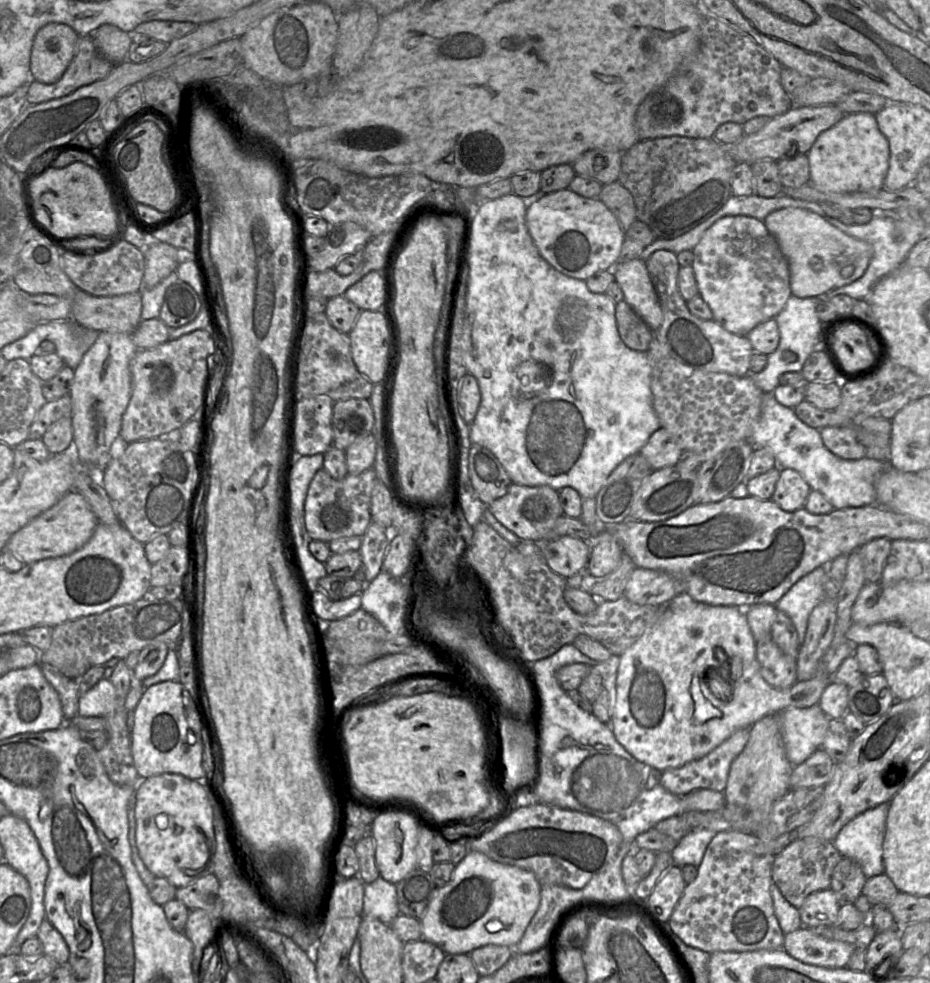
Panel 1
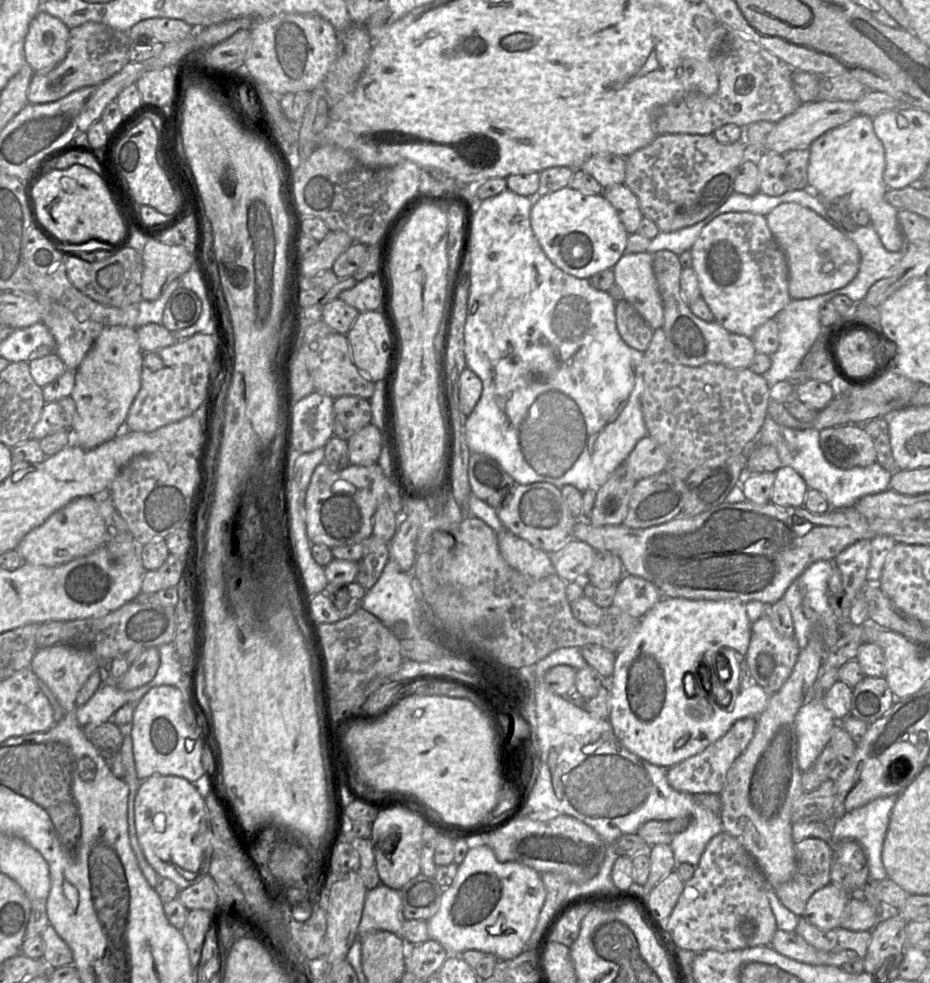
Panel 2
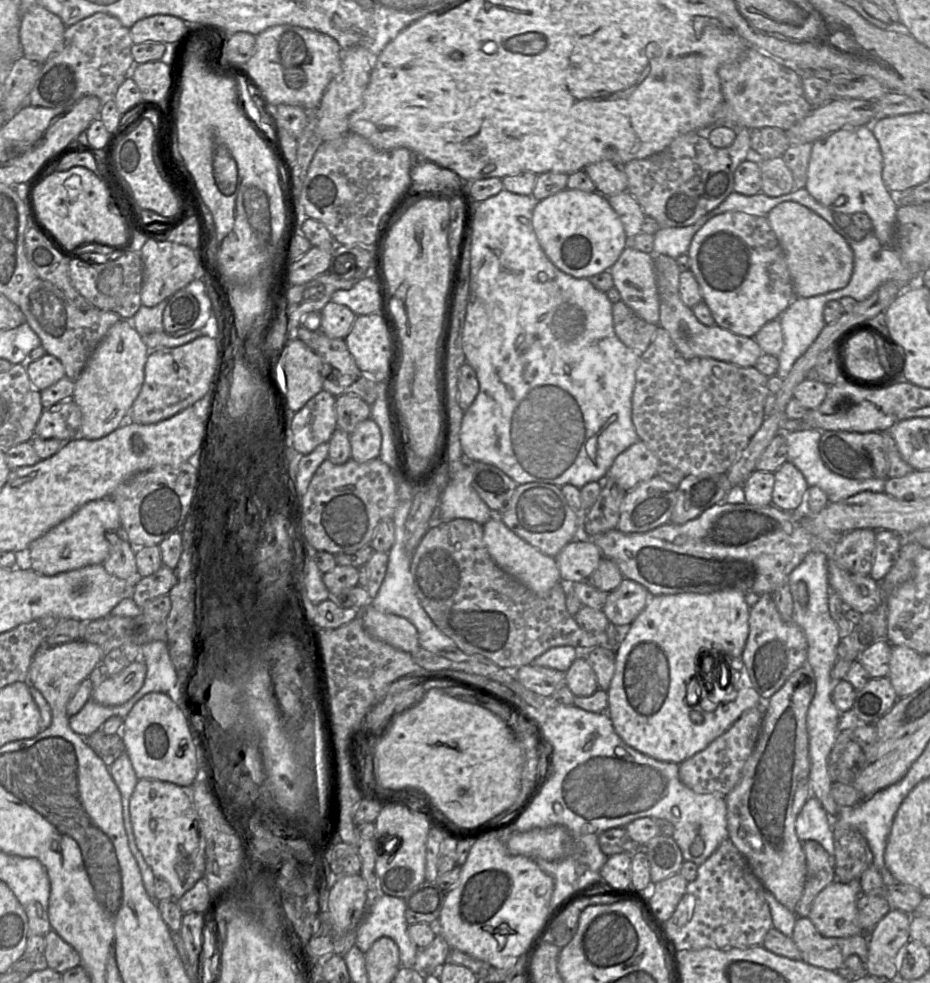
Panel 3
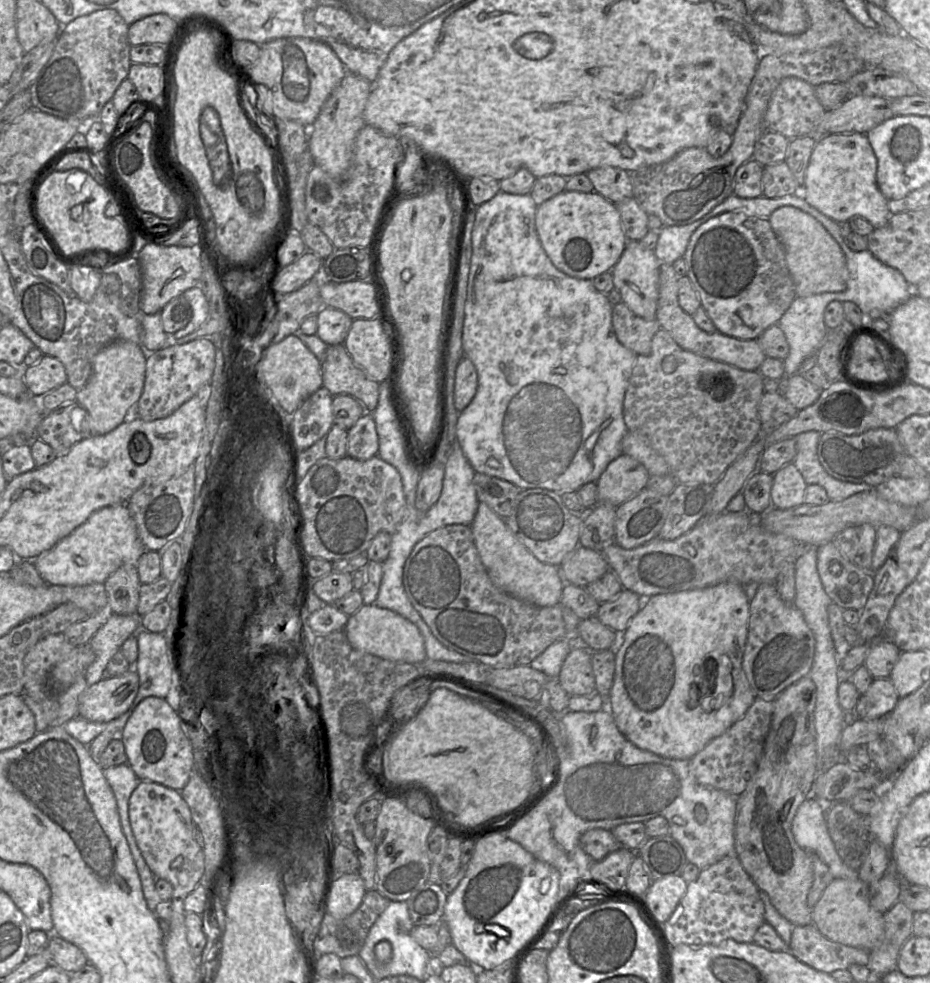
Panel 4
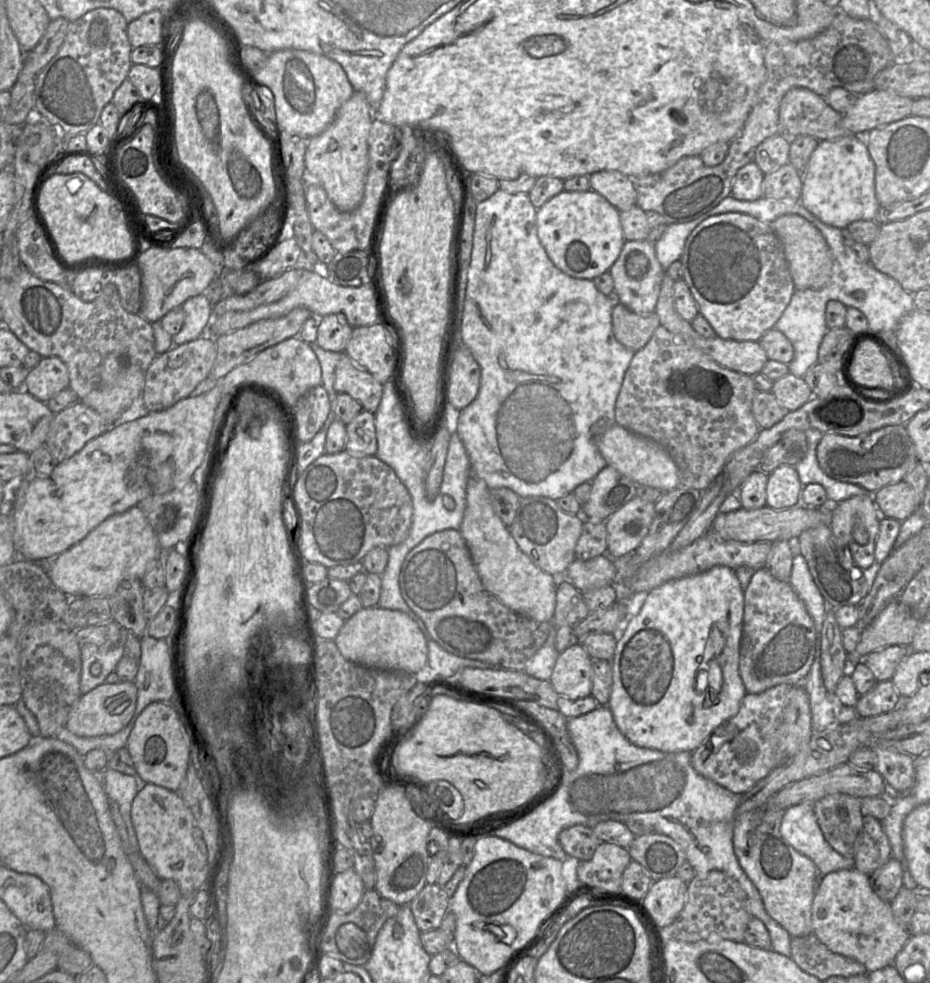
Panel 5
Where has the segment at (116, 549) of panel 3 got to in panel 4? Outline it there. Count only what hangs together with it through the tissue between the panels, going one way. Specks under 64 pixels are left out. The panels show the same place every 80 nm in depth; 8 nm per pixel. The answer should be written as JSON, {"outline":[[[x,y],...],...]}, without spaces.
{"outline":[[[124,564],[104,582],[112,613],[131,615],[137,613],[141,582],[136,565]]]}

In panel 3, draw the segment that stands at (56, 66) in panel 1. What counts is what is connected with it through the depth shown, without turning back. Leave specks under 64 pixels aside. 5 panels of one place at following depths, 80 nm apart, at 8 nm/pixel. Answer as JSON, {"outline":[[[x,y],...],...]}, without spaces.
{"outline":[[[31,6],[20,18],[23,56],[43,64],[61,45],[65,29],[58,16],[42,6]]]}

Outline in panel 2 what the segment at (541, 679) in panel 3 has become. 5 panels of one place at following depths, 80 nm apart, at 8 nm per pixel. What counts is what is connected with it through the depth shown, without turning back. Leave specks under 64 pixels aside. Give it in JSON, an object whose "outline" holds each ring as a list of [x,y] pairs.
{"outline":[[[557,665],[546,672],[544,680],[553,693],[579,708],[584,708],[587,700],[574,688],[576,673],[577,670],[571,666]]]}

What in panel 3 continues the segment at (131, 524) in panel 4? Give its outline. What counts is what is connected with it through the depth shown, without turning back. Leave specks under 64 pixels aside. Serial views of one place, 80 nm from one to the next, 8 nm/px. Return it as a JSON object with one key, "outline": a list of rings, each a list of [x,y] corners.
{"outline":[[[112,498],[87,502],[30,544],[26,553],[31,569],[44,576],[55,576],[88,565],[103,564],[110,554],[106,533],[121,527],[119,508]]]}

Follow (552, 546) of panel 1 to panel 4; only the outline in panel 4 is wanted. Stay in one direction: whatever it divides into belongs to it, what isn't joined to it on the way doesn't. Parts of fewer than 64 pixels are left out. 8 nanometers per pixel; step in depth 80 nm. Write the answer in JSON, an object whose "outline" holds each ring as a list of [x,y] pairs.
{"outline":[[[577,546],[559,566],[566,583],[586,587],[610,570],[601,551]]]}

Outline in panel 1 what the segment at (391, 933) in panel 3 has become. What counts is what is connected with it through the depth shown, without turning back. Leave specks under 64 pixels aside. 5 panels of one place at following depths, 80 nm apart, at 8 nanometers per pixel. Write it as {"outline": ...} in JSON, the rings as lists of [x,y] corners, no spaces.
{"outline":[[[379,876],[371,883],[365,883],[363,913],[364,916],[373,916],[385,924],[391,924],[394,918],[400,913],[397,900],[396,885],[386,881],[381,876]]]}

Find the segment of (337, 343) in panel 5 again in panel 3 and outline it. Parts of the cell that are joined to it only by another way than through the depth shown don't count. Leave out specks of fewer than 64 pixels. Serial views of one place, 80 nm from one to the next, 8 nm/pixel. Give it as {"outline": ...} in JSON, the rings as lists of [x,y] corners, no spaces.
{"outline":[[[328,302],[321,313],[320,329],[326,336],[334,339],[345,339],[349,334],[357,315],[348,307]]]}

